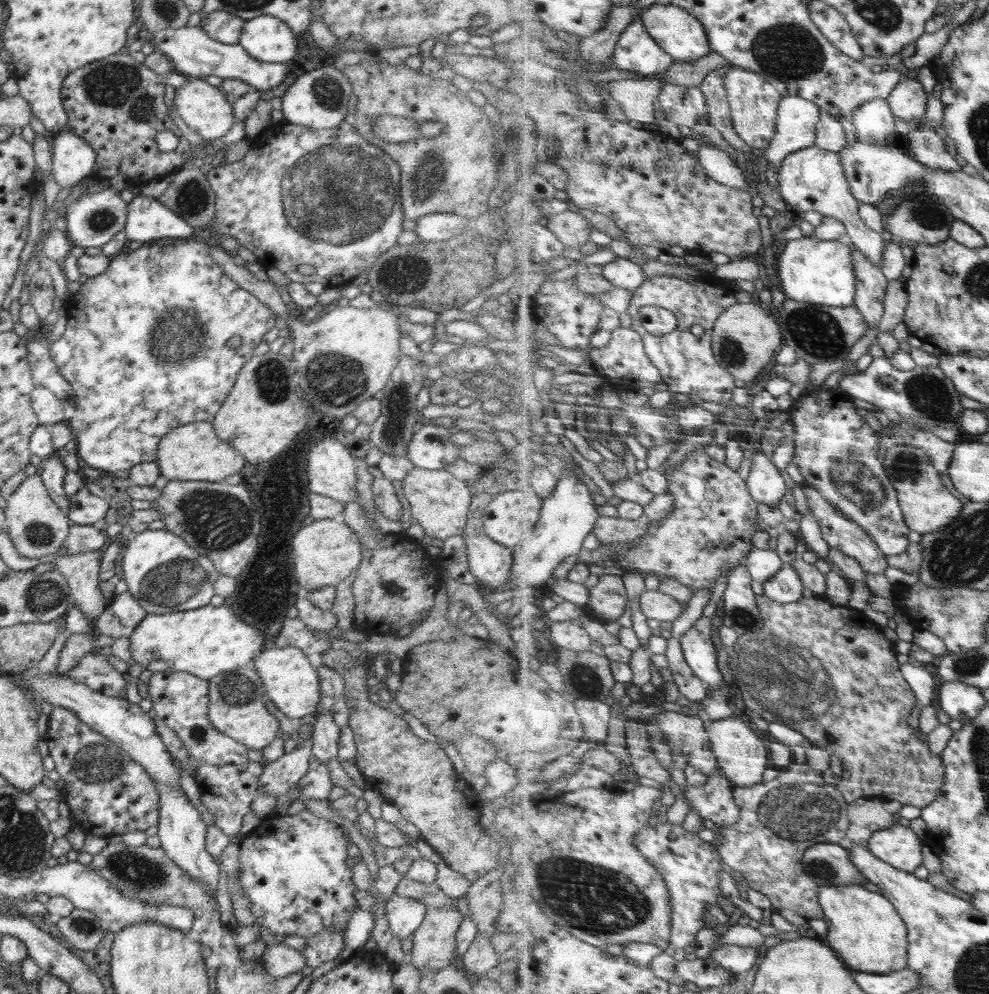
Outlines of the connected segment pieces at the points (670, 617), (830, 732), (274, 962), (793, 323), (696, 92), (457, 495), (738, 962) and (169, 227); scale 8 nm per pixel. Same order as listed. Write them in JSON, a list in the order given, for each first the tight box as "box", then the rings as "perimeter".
[{"box":[641,590,686,622],"perimeter":[[[646,590],[641,595],[641,607],[644,614],[660,622],[675,622],[682,617],[682,614],[686,612],[682,603],[677,598],[660,590]]]},{"box":[730,595,947,810],"perimeter":[[[758,595],[757,601],[761,611],[764,613],[765,626],[758,630],[758,633],[744,640],[730,652],[730,667],[736,679],[740,690],[742,691],[743,699],[746,706],[763,716],[764,719],[783,723],[803,733],[814,746],[825,748],[831,754],[840,756],[844,764],[844,773],[839,779],[837,787],[846,795],[848,802],[856,802],[860,798],[870,799],[873,797],[882,798],[886,800],[898,800],[904,806],[918,806],[925,810],[938,797],[941,796],[941,788],[946,784],[947,772],[946,763],[944,763],[943,756],[936,757],[929,743],[929,737],[923,736],[922,732],[910,727],[910,714],[914,712],[918,698],[912,686],[906,681],[904,673],[902,672],[902,664],[898,659],[896,651],[896,643],[890,642],[884,636],[883,628],[870,620],[866,616],[866,612],[853,608],[852,606],[835,606],[835,604],[828,598],[814,596],[813,598],[804,597],[801,601],[796,603],[782,604],[772,600],[769,596]]]},{"box":[261,942,306,977],"perimeter":[[[277,942],[266,945],[261,960],[265,964],[265,971],[275,977],[301,971],[306,965],[305,956],[299,950]]]},{"box":[778,299,869,363],"perimeter":[[[786,299],[784,312],[780,314],[778,321],[782,334],[785,337],[785,345],[790,345],[799,354],[800,359],[816,363],[820,360],[831,361],[844,359],[854,348],[854,344],[868,332],[869,324],[864,314],[854,305],[832,306],[814,304],[810,301]]]},{"box":[659,84,710,126],"perimeter":[[[665,84],[659,102],[667,119],[678,125],[696,126],[701,120],[710,123],[709,100],[701,86]]]},{"box":[402,467,472,540],"perimeter":[[[414,467],[403,478],[402,492],[410,503],[411,509],[407,517],[420,524],[428,536],[444,540],[461,535],[466,528],[472,493],[466,482],[448,471]]]},{"box":[708,946,762,974],"perimeter":[[[723,946],[711,952],[708,957],[713,958],[719,966],[742,974],[746,970],[752,970],[758,964],[760,952],[762,950],[751,946]]]},{"box":[125,193,195,244],"perimeter":[[[137,193],[128,204],[125,235],[127,240],[150,244],[193,238],[195,228],[153,199],[150,193]]]}]

